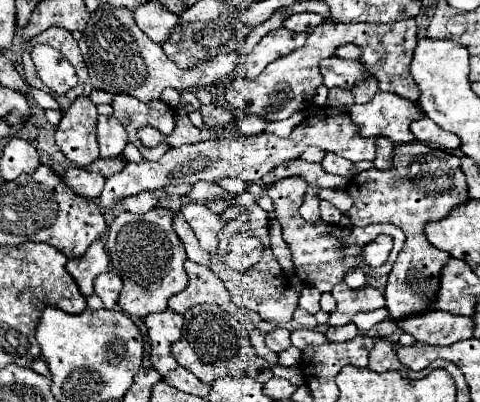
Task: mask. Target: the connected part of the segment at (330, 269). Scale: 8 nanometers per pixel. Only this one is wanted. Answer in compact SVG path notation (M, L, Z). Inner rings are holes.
M287 177L287 179L281 179L273 185L269 185L267 189L267 195L273 199L275 207L277 207L277 217L279 217L279 223L283 227L283 239L285 243L289 245L291 249L291 255L293 255L293 263L295 263L295 273L299 277L299 281L303 285L311 285L311 287L317 287L319 291L331 291L337 283L343 281L343 275L351 269L351 267L359 267L363 269L363 273L367 277L373 277L373 279L385 279L397 259L397 253L401 251L403 247L403 241L405 241L405 235L399 227L393 227L393 225L367 225L367 227L339 227L339 225L327 225L327 223L307 223L303 217L299 217L297 209L300 207L300 201L303 200L304 194L307 193L307 183L303 177ZM379 235L389 235L393 237L395 241L395 247L387 259L385 265L377 267L377 269L371 269L365 265L363 257L347 257L347 245L357 245L361 247L361 237L367 237L367 243L373 241L375 237Z

